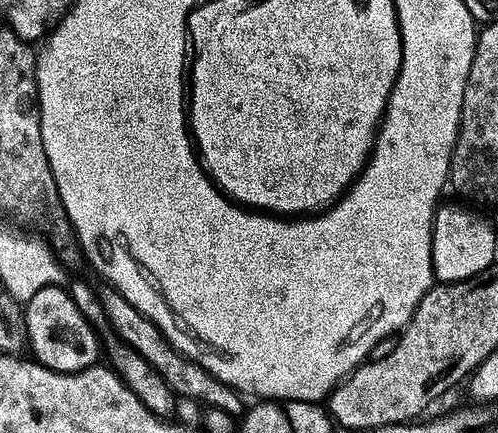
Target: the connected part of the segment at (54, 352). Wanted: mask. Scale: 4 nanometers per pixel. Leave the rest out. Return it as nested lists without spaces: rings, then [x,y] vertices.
[[[52,285],[34,294],[24,306],[25,333],[36,362],[56,373],[78,373],[95,367],[102,358],[102,346],[94,326],[73,302],[71,293]]]

